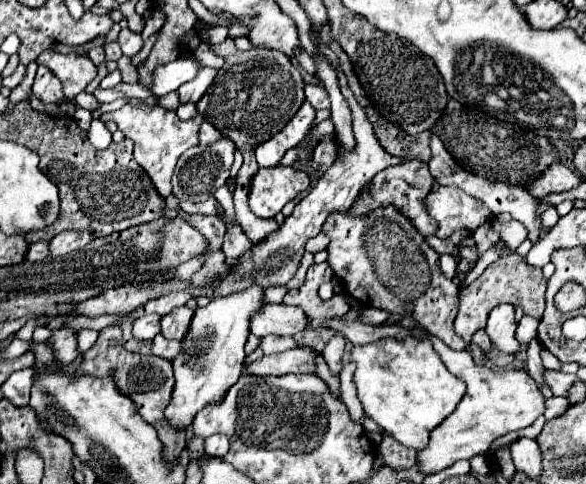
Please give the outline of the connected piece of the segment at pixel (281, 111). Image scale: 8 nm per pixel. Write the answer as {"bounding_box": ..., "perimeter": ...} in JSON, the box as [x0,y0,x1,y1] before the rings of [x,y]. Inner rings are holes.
{"bounding_box":[196,38,306,244],"perimeter":[[[228,38],[222,44],[210,46],[210,50],[226,58],[226,62],[218,70],[214,84],[200,98],[196,108],[198,108],[198,114],[202,114],[214,128],[218,128],[224,136],[232,138],[236,142],[236,148],[244,156],[244,164],[238,172],[238,188],[234,192],[236,220],[242,226],[244,234],[252,240],[252,244],[258,244],[270,232],[278,230],[278,226],[274,218],[262,219],[254,216],[246,204],[248,190],[250,190],[250,176],[258,172],[254,148],[264,140],[270,140],[274,134],[278,134],[286,126],[286,122],[298,112],[298,108],[306,100],[304,82],[298,68],[282,52],[264,50],[264,48],[250,48],[246,52],[240,52],[234,48],[232,38]]]}

